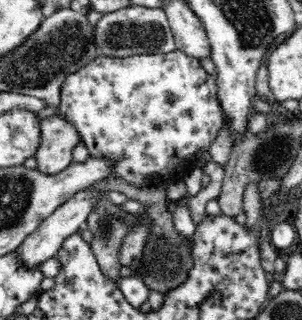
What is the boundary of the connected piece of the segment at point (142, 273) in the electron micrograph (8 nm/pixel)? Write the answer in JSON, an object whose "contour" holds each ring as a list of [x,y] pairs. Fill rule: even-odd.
{"contour":[[[106,178],[96,180],[91,188],[103,193],[108,190],[122,192],[128,200],[134,200],[144,206],[143,218],[148,218],[148,238],[144,242],[144,254],[142,254],[142,264],[136,266],[122,267],[123,278],[129,276],[142,277],[142,282],[148,287],[148,292],[160,292],[164,297],[176,287],[184,285],[189,279],[189,272],[194,268],[193,246],[194,241],[188,240],[188,236],[182,236],[176,230],[173,215],[168,209],[167,201],[168,184],[162,181],[156,181],[152,184],[146,184],[143,187],[134,187],[126,181],[119,178]]]}

